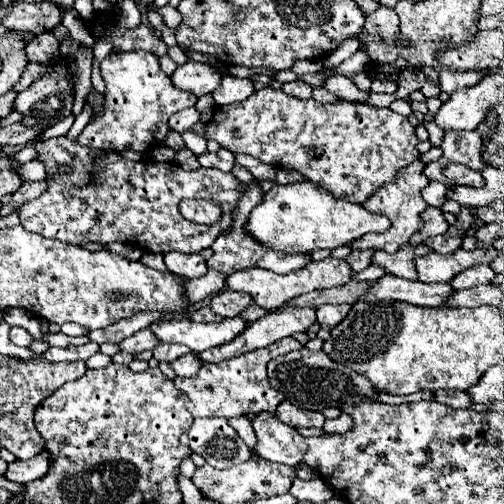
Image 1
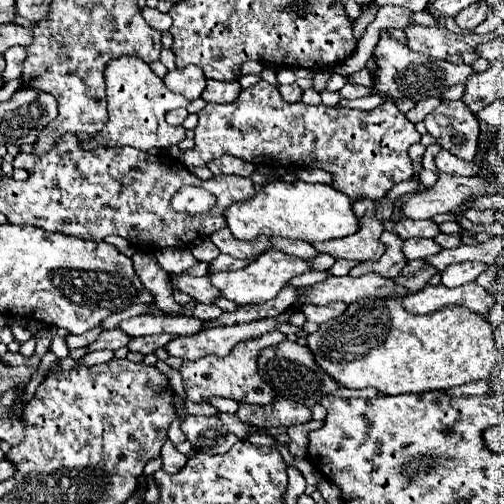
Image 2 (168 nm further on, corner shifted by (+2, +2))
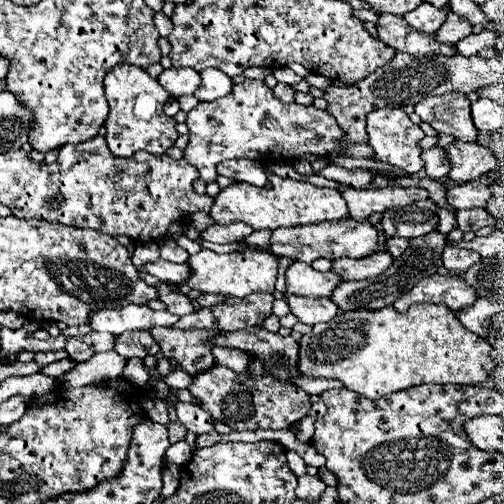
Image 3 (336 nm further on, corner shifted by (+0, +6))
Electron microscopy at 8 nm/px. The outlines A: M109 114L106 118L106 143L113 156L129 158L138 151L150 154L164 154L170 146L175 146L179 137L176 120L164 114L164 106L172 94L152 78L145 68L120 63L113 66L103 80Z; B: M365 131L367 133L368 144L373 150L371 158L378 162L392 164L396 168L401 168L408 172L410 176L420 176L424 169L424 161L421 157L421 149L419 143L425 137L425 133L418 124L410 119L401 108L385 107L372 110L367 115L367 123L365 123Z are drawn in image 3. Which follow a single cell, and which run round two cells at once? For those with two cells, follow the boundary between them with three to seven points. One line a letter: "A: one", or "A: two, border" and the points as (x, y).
A: one
B: one

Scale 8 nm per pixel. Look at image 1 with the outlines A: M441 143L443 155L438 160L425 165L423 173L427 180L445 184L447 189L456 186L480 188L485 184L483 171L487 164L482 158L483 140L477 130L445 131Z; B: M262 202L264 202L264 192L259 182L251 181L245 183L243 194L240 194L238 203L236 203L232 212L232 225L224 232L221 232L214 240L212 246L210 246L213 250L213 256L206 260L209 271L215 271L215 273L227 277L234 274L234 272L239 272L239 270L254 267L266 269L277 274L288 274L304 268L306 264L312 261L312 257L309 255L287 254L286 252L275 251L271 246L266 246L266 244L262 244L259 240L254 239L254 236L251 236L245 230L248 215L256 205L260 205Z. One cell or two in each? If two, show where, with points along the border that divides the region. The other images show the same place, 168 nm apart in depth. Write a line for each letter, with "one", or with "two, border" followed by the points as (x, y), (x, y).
A: two, border (442, 155), (451, 161), (470, 169), (476, 169), (482, 173)
B: one

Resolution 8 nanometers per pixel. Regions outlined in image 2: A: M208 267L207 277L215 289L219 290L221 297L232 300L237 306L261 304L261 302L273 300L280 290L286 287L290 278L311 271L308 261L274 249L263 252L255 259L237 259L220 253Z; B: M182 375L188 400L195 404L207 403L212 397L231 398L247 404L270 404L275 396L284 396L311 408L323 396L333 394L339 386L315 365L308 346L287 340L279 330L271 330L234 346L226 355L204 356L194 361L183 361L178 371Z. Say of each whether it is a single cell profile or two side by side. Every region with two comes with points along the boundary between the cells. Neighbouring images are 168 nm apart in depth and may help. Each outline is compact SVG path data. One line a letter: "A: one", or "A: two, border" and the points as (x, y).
A: two, border (253, 259), (244, 267), (233, 270), (208, 268)
B: two, border (286, 339), (276, 345), (268, 345), (256, 359), (261, 379), (277, 394)

